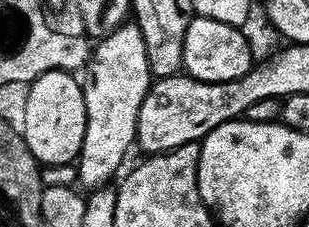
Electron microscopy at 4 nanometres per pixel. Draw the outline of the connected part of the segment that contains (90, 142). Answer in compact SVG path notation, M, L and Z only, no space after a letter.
M124 24L94 43L89 54L89 61L85 67L87 82L82 83L85 96L85 140L81 144L81 152L77 159L77 182L84 191L102 190L115 173L120 173L119 165L127 158L131 146L136 145L137 116L141 112L141 104L149 92L153 81L149 68L149 56L145 56L145 40L141 36L139 27L134 24Z

